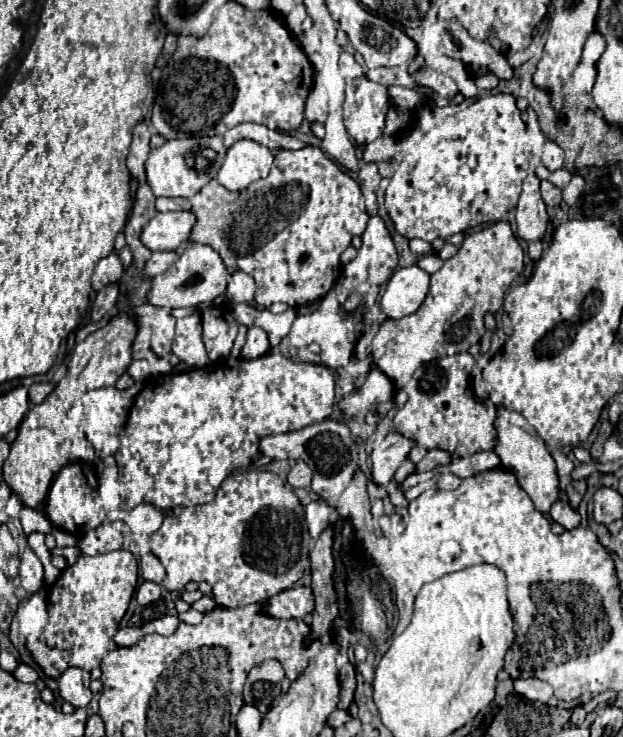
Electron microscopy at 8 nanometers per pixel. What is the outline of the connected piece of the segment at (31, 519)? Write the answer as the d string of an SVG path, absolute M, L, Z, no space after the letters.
M22 506L18 518L20 518L24 534L30 534L30 532L48 534L48 532L52 532L52 524L39 510Z

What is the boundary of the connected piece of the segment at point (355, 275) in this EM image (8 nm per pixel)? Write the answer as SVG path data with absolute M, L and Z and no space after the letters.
M372 216L368 220L368 228L362 234L362 246L356 252L356 258L352 262L348 262L344 266L344 279L348 280L348 288L350 288L350 298L346 300L344 308L346 310L354 310L360 300L364 300L364 294L368 292L370 286L382 286L394 272L394 268L398 266L398 253L392 236L384 224L384 220L380 216Z

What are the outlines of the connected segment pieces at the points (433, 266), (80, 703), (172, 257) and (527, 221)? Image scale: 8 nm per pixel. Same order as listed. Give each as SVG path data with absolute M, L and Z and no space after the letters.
M430 254L430 256L422 256L422 258L418 258L418 260L416 260L416 266L418 266L420 270L428 272L428 274L434 274L434 272L442 266L442 260L440 260L438 256Z
M68 668L60 674L56 680L60 696L72 704L74 708L86 708L88 702L92 700L90 692L90 674L88 670L82 668Z
M152 252L150 260L146 262L146 268L144 268L146 276L154 278L154 276L166 272L168 266L172 266L176 260L178 260L176 252Z
M532 166L528 168L528 174L522 182L522 192L516 202L514 222L516 222L516 234L524 242L538 242L546 232L546 206L540 200L540 180L534 176Z

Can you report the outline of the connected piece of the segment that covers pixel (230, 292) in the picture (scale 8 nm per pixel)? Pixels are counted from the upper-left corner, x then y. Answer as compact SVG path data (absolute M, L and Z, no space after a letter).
M234 272L230 274L228 286L226 286L226 296L232 302L252 302L254 298L254 280L244 274L244 272Z

